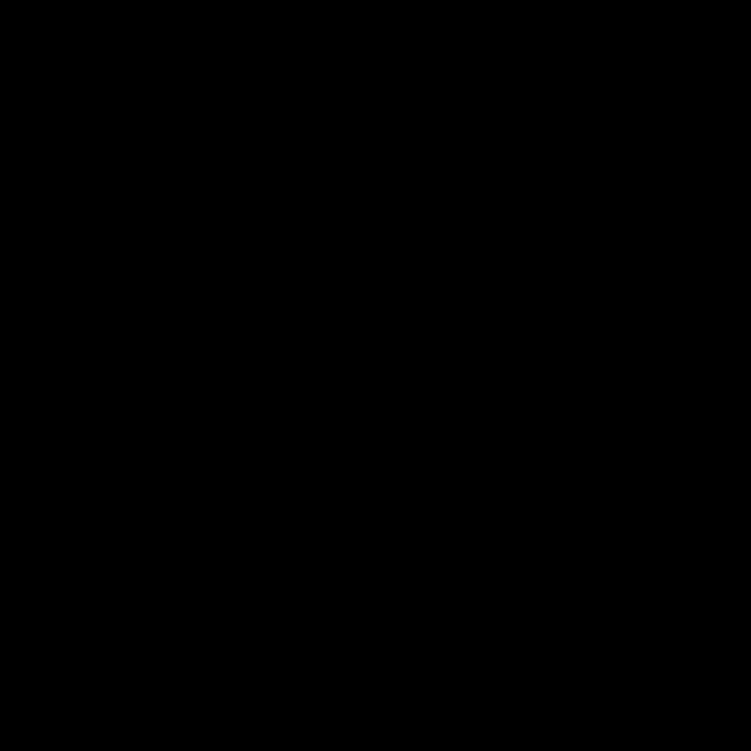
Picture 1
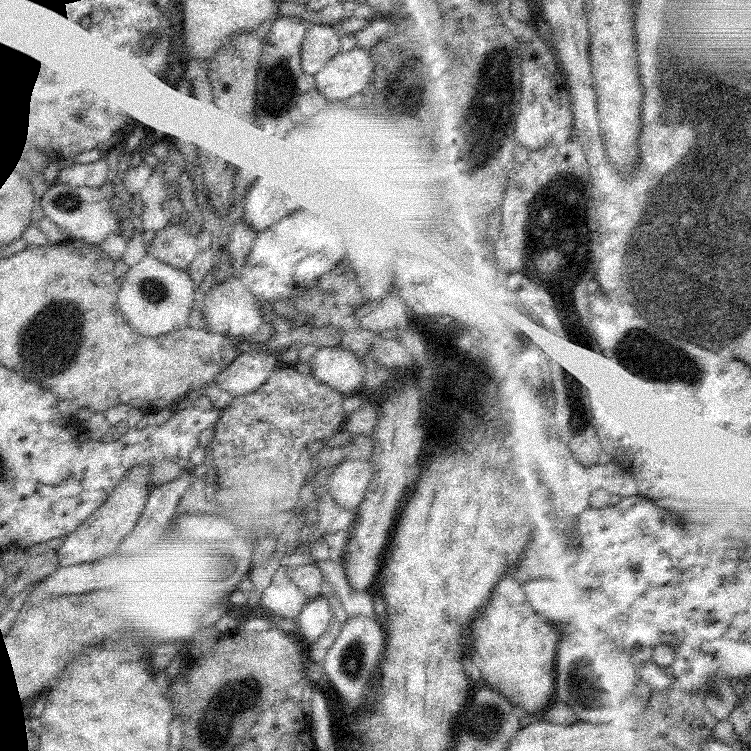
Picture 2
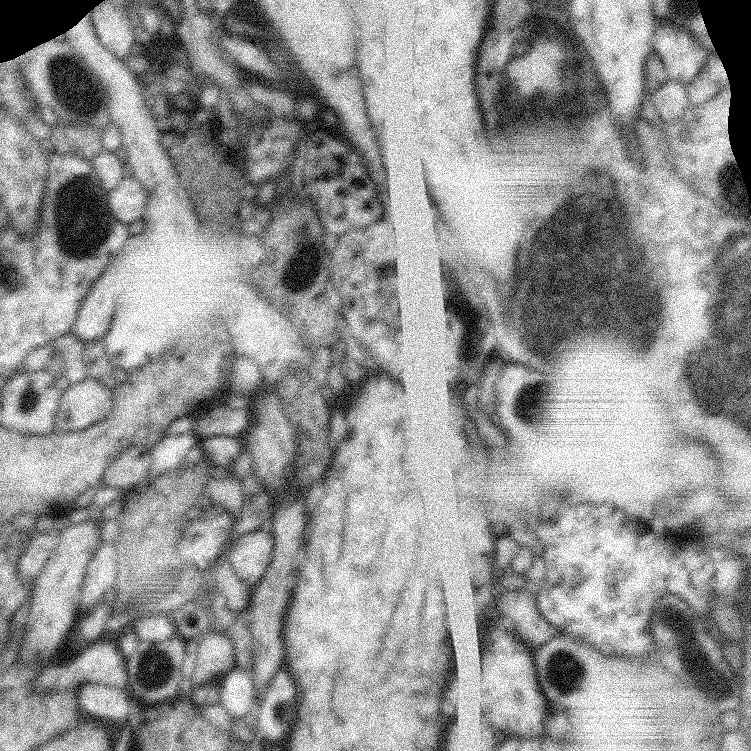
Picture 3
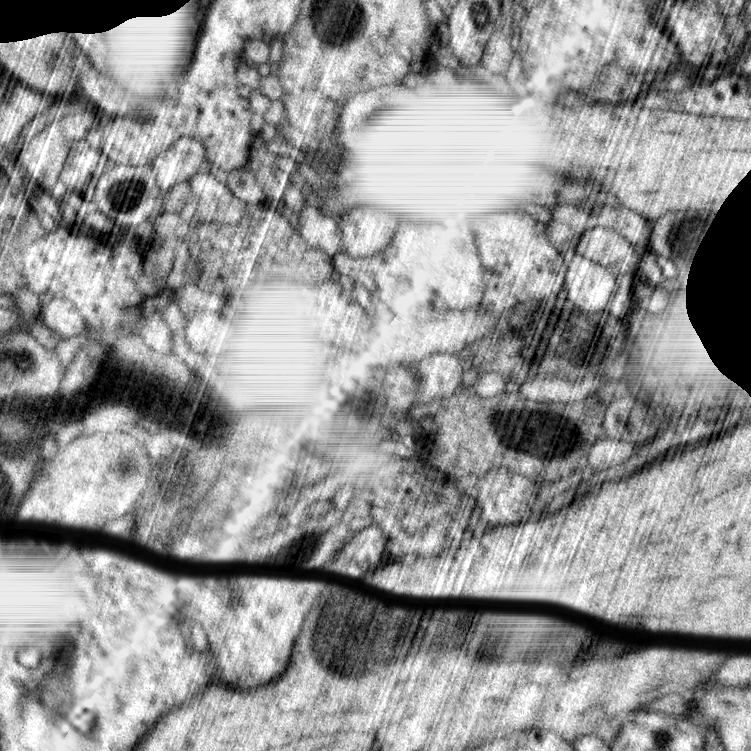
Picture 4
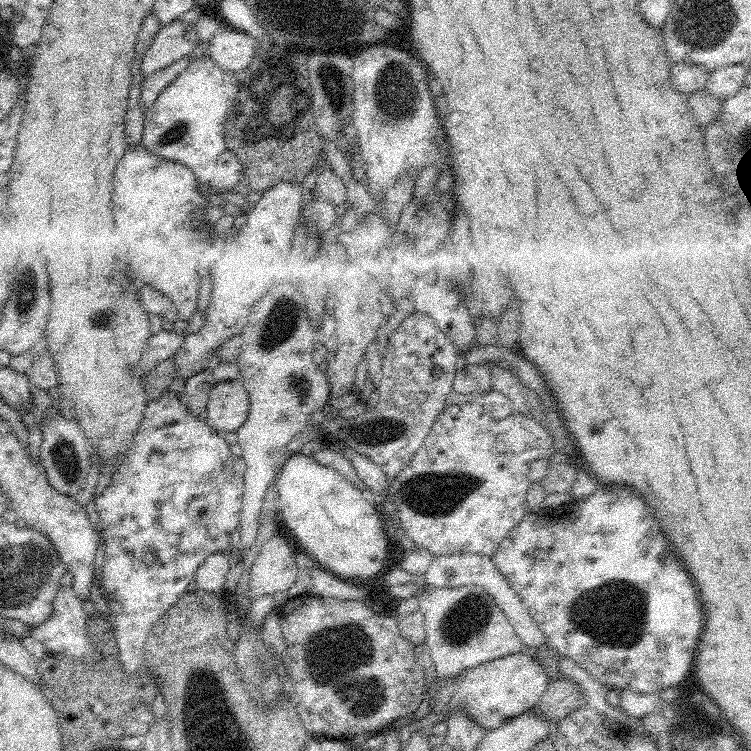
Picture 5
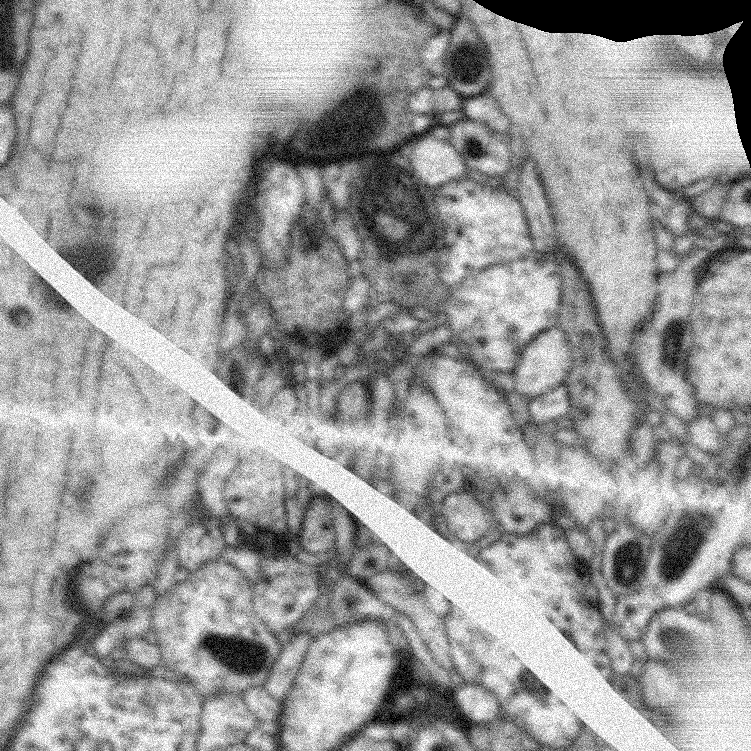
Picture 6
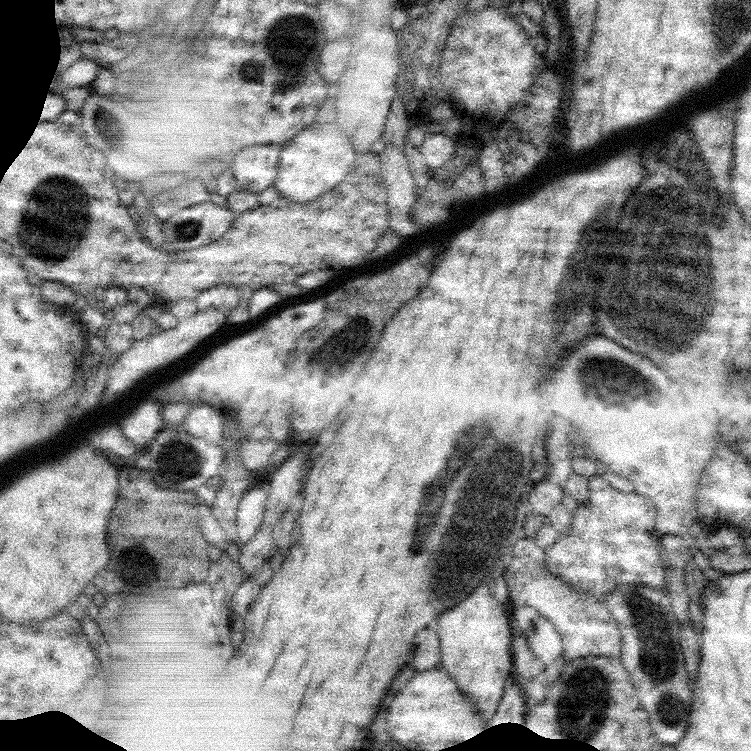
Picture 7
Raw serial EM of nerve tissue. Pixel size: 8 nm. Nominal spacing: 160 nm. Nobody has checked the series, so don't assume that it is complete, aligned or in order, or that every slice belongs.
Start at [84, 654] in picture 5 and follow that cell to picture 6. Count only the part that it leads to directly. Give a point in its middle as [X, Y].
[660, 686]

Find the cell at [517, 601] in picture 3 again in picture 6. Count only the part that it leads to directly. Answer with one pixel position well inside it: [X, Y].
[280, 680]

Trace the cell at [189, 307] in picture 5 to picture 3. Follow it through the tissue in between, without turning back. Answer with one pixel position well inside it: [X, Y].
[85, 404]

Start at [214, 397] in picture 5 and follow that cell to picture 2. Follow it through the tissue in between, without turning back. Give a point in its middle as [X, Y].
[348, 481]

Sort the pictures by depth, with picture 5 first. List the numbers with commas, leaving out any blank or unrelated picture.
5, 6, 4, 2, 3, 7

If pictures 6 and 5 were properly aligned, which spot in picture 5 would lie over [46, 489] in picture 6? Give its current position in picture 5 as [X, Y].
[615, 307]

